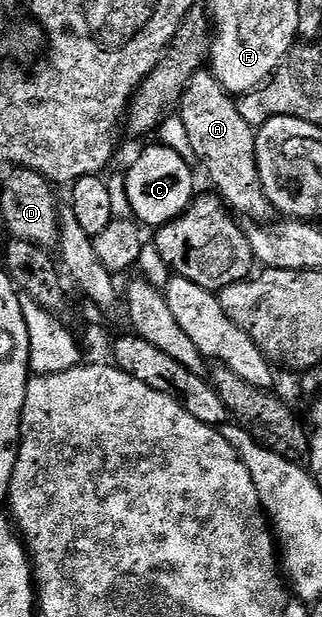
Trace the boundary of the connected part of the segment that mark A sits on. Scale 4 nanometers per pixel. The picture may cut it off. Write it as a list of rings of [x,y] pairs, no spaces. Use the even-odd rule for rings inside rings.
[[[203,69],[189,83],[179,117],[185,123],[190,148],[196,151],[197,147],[198,153],[205,158],[220,198],[234,212],[243,211],[257,219],[255,221],[272,220],[269,218],[275,215],[275,208],[265,195],[257,168],[257,131],[243,119],[243,113],[237,108],[237,99],[229,94],[215,74]]]

